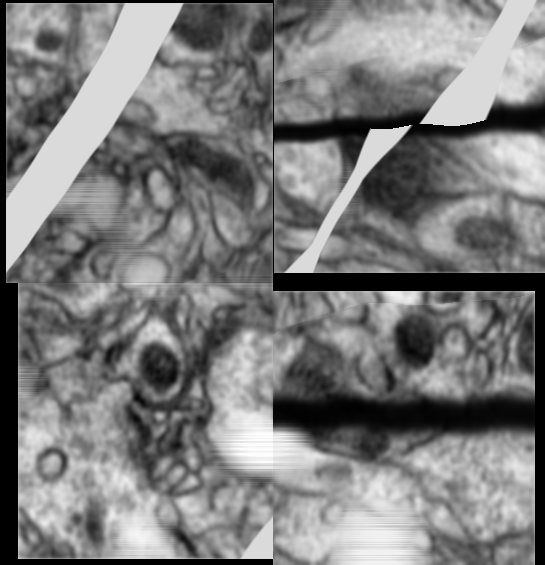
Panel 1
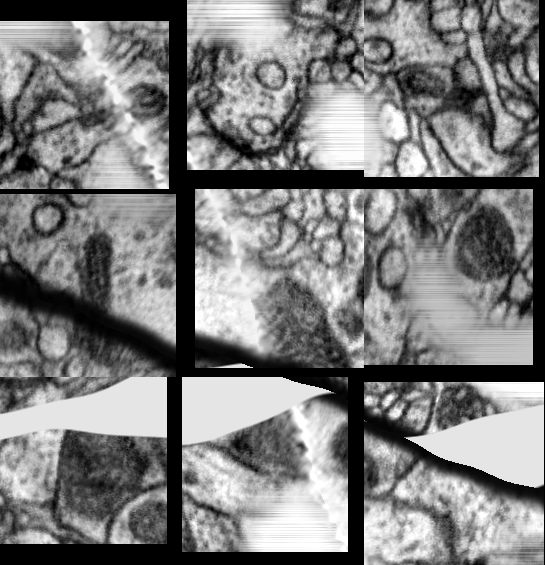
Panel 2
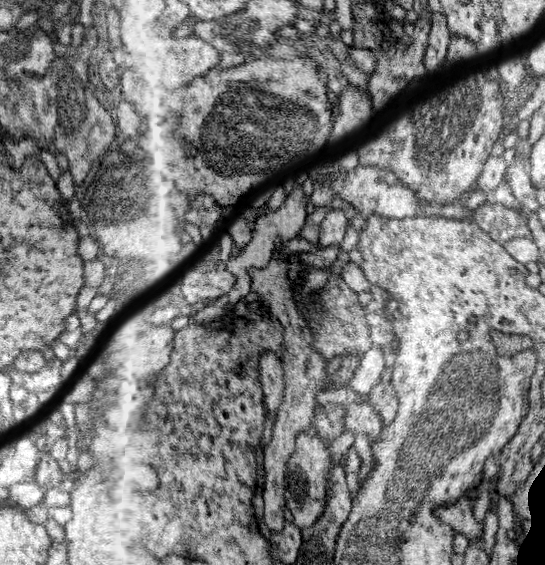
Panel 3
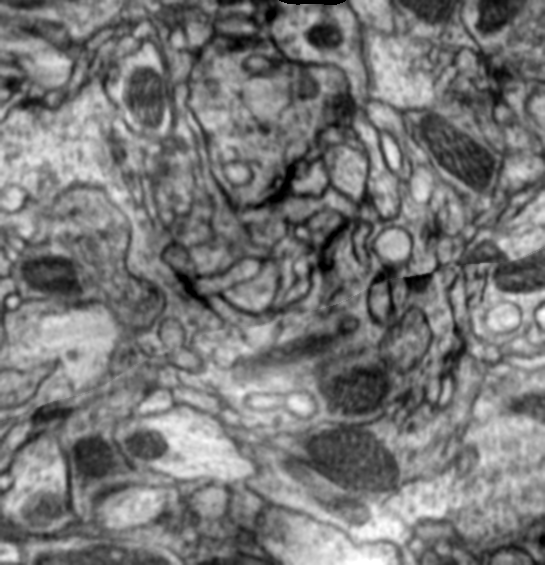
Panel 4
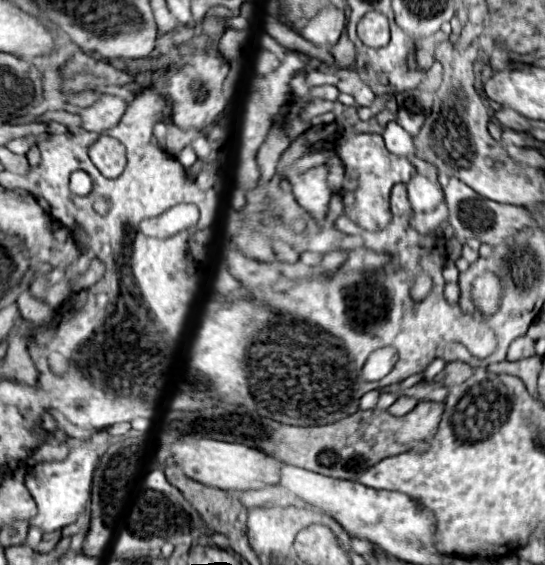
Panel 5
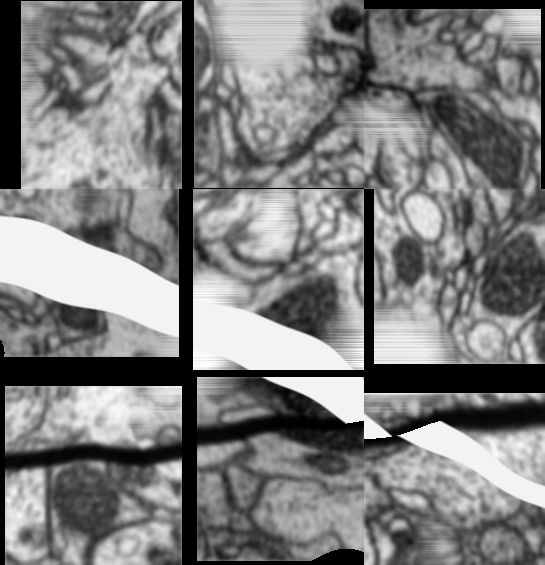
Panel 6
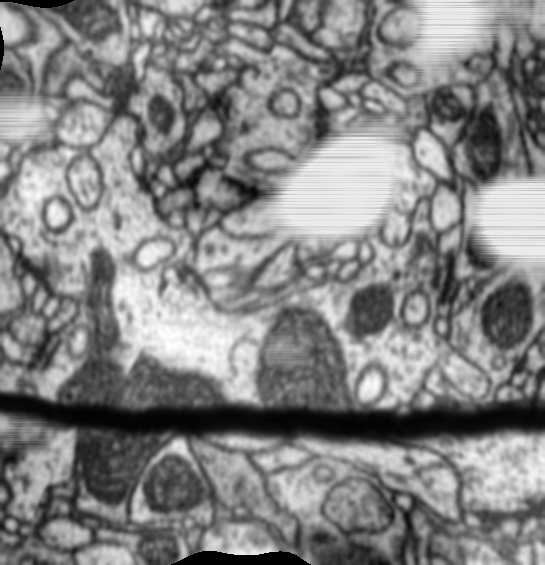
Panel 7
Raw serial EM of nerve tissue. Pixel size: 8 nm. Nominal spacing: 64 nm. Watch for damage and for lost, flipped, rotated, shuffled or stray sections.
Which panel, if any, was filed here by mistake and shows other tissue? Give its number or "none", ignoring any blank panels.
3

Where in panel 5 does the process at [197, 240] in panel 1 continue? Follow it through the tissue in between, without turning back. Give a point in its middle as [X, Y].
[424, 223]

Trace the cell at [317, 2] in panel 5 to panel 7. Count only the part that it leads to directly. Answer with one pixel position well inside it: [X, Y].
[308, 8]

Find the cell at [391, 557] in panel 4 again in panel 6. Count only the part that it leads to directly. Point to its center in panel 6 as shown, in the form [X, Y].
[298, 509]

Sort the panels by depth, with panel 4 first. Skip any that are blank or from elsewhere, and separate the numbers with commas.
4, 6, 1, 2, 7, 5

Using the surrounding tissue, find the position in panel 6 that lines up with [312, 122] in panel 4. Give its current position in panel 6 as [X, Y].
[333, 95]

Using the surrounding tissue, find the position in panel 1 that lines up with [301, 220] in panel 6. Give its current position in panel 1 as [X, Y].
[276, 298]

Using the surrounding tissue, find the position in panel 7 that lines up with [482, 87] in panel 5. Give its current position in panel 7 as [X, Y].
[524, 81]

